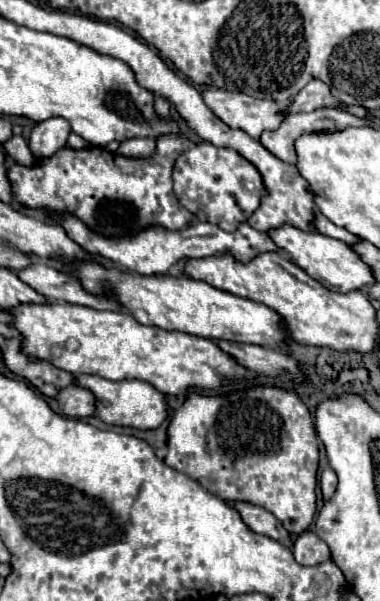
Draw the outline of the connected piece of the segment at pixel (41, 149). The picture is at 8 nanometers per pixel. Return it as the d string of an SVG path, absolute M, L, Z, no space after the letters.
M52 117L52 119L40 121L32 129L28 145L30 145L30 151L36 159L52 157L58 149L66 147L68 135L70 135L68 121L62 117Z

